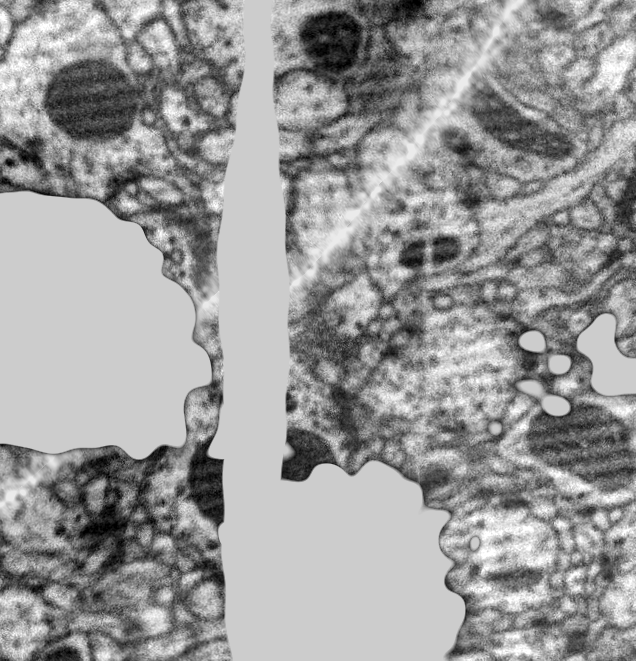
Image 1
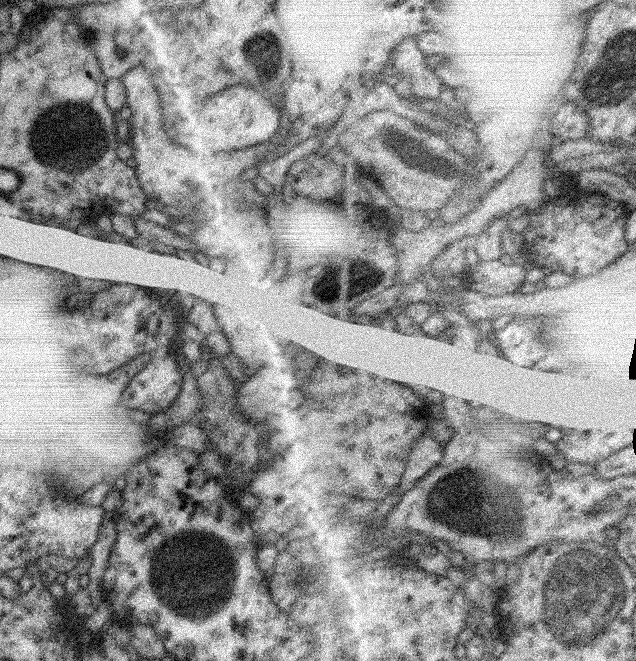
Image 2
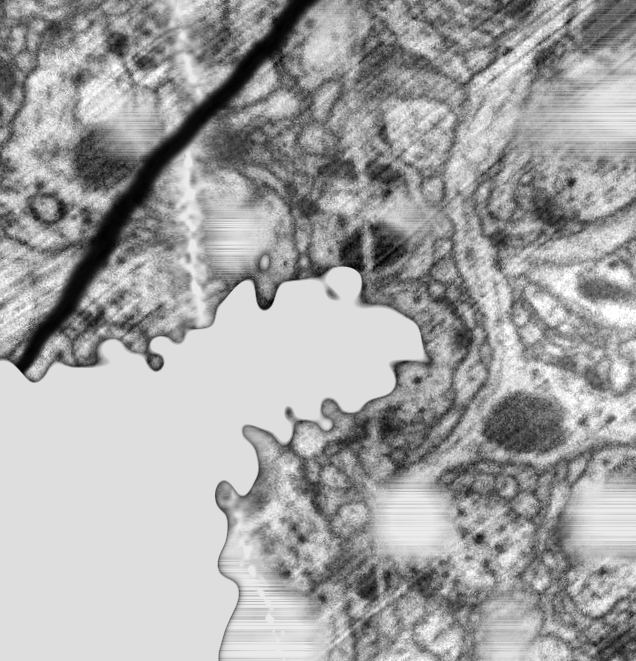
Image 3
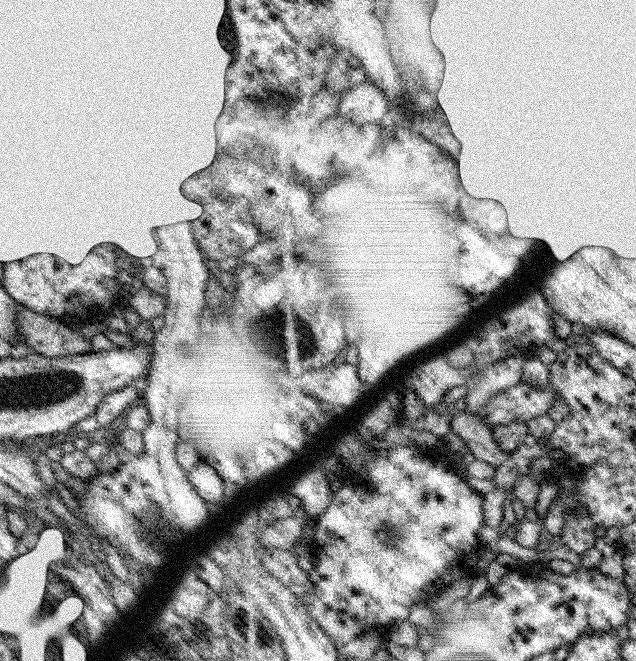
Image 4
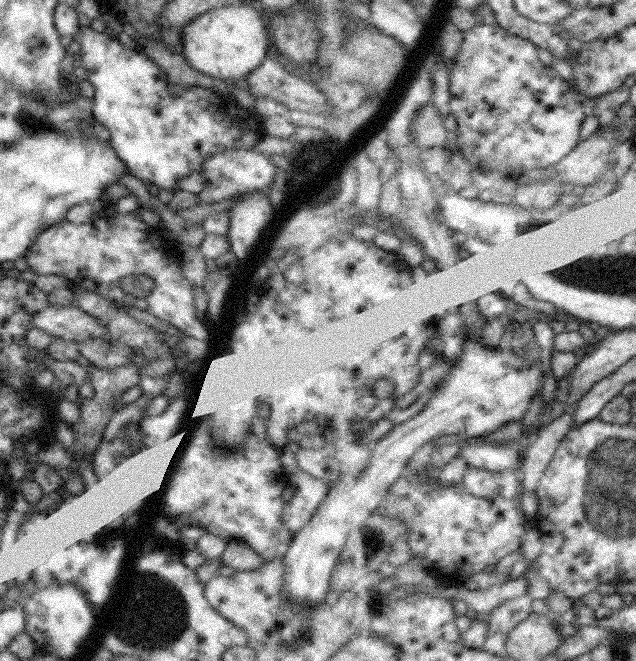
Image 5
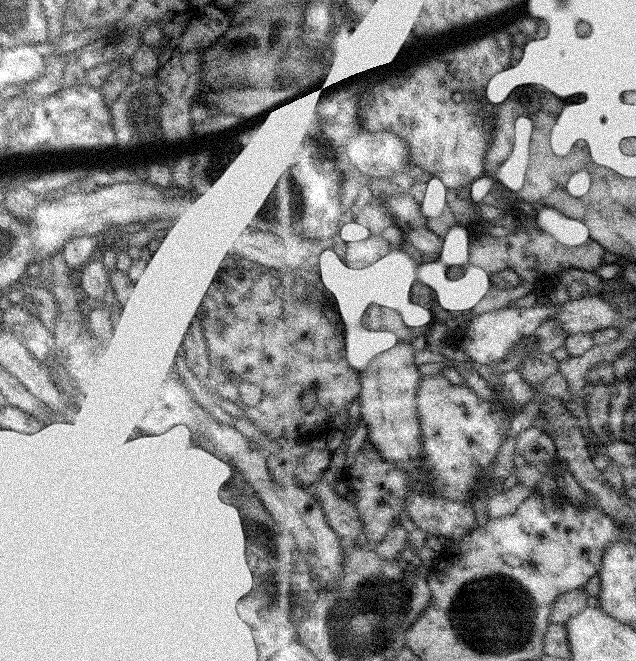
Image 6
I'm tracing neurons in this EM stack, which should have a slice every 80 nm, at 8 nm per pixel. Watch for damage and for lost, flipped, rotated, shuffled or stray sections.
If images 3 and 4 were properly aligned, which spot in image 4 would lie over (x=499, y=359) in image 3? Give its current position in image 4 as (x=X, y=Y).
(x=168, y=459)

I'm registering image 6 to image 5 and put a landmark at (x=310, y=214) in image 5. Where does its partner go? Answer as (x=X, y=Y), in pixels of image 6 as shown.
(x=278, y=237)

